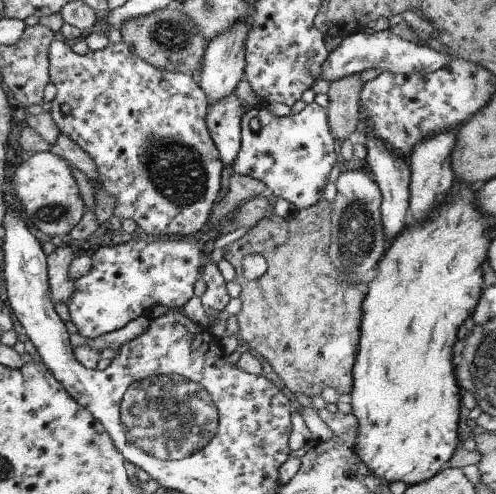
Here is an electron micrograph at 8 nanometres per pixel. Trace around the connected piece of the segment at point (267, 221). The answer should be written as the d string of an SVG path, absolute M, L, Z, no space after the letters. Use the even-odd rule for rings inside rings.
M323 197L317 204L295 210L287 217L279 217L269 211L241 238L224 246L222 258L233 266L234 280L240 286L238 297L241 306L235 314L238 338L247 344L249 350L267 360L283 386L292 394L312 398L319 396L325 387L330 387L341 399L345 399L352 387L352 366L358 349L361 302L364 296L357 290L356 284L347 284L341 280L341 276L337 276L337 270L329 260L331 211L332 205ZM248 254L261 254L265 258L267 270L261 278L243 278L241 258Z

